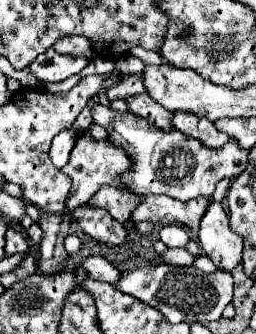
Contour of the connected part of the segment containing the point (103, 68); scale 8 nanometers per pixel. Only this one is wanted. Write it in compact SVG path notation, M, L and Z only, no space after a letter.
M95 58L91 64L85 66L85 70L81 72L83 76L89 76L89 74L109 74L115 70L115 62L111 60L103 60L103 58Z

